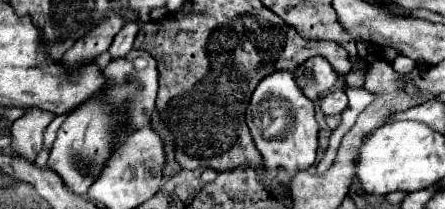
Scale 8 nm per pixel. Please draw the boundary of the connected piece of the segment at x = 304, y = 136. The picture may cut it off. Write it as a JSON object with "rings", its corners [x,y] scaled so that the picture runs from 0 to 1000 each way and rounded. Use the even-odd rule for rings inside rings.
{"rings":[[[618,340],[587,378],[564,455],[564,493],[555,522],[555,608],[604,818],[604,837],[596,847],[600,885],[609,856],[618,856],[640,904],[649,904],[654,837],[663,837],[663,818],[672,809],[690,809],[708,770],[717,627],[717,598],[708,579],[708,502],[676,445],[649,340]],[[627,789],[645,809],[636,837],[618,818]]]}

